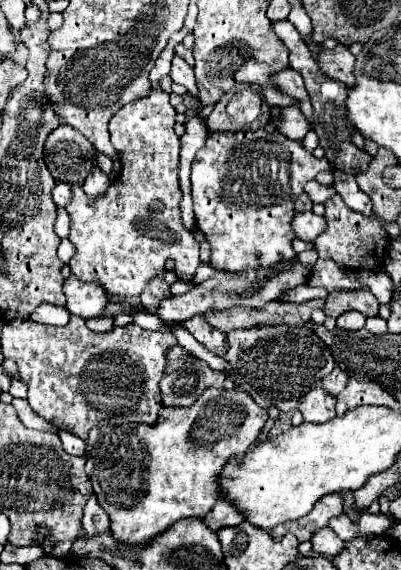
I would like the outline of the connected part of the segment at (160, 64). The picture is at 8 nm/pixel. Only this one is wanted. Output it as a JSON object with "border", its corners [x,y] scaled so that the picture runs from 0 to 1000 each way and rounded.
{"border":[[[461,35],[461,46],[436,56],[401,98],[392,102],[372,140],[382,144],[382,158],[367,172],[337,175],[327,182],[312,182],[277,211],[272,211],[272,232],[277,232],[277,249],[297,270],[302,281],[302,302],[297,309],[277,319],[267,337],[252,347],[227,347],[207,337],[197,323],[177,326],[182,347],[162,361],[172,382],[177,382],[177,400],[172,400],[172,421],[187,432],[187,449],[172,456],[172,470],[182,463],[182,481],[202,495],[232,495],[272,516],[272,519],[297,519],[297,523],[337,523],[347,512],[367,502],[367,491],[387,484],[411,481],[411,456],[431,453],[436,460],[434,475],[456,495],[476,495],[486,484],[489,472],[499,463],[496,425],[481,418],[481,411],[456,396],[451,379],[446,379],[446,351],[451,351],[451,333],[441,323],[441,291],[446,291],[446,242],[431,228],[436,218],[436,189],[421,182],[421,165],[411,165],[397,154],[397,137],[416,133],[426,123],[426,105],[431,105],[436,81],[481,53],[481,39]]]}

